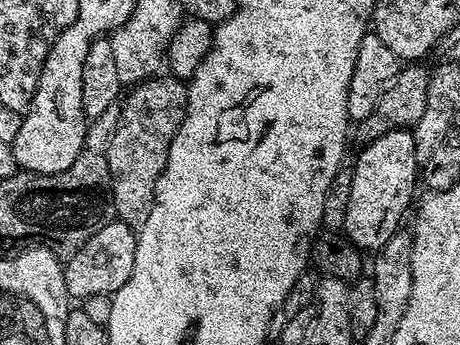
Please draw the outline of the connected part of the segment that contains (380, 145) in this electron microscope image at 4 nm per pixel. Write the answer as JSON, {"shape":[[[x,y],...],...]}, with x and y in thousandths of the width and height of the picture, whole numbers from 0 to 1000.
{"shape":[[[859,374],[830,391],[830,403],[798,412],[785,432],[791,435],[774,478],[763,481],[761,588],[752,588],[752,646],[743,672],[787,728],[822,728],[872,661],[870,638],[896,568],[898,583],[907,568],[904,429],[889,377]]]}

